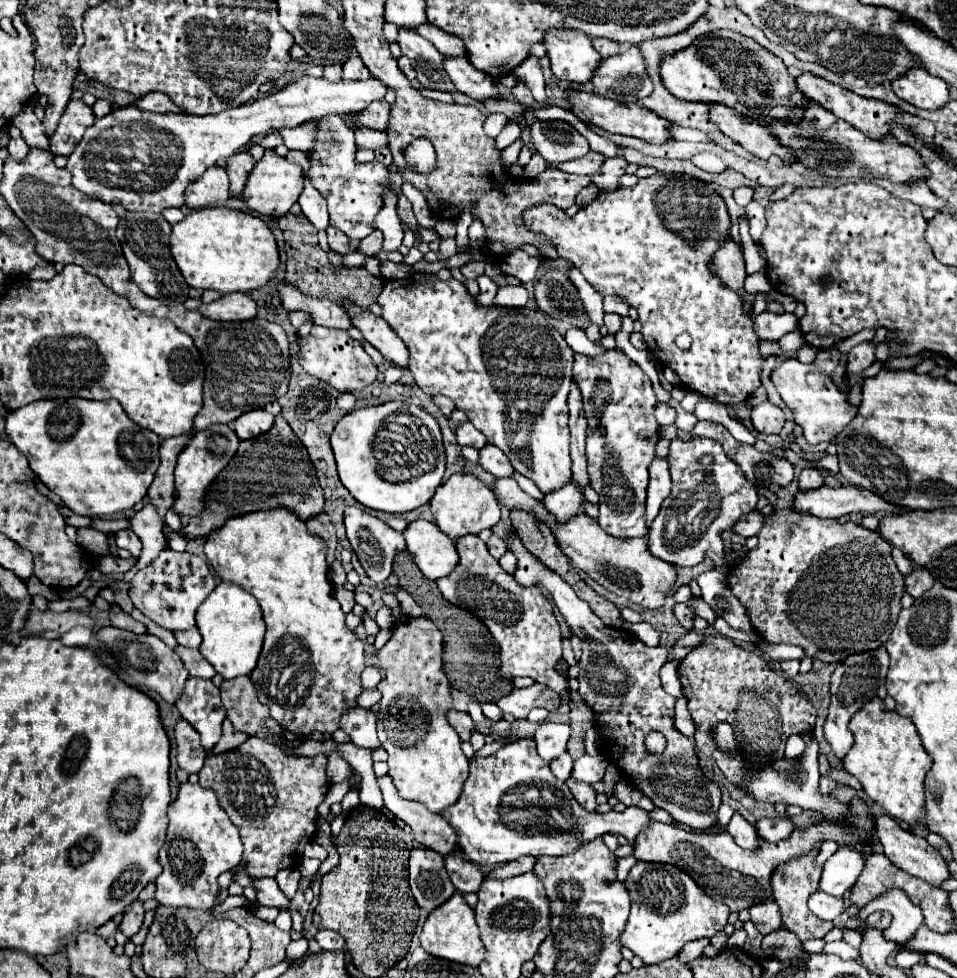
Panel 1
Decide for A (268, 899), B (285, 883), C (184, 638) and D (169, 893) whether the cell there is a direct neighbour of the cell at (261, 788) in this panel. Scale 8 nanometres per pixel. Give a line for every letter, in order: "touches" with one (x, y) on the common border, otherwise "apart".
A: touches (263, 876)
B: touches (284, 869)
C: apart
D: touches (228, 816)

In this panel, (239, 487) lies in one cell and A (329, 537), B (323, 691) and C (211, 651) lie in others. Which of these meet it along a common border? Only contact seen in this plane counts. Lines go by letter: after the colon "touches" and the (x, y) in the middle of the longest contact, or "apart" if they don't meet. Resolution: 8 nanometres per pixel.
A: touches (315, 516)
B: touches (256, 511)
C: apart

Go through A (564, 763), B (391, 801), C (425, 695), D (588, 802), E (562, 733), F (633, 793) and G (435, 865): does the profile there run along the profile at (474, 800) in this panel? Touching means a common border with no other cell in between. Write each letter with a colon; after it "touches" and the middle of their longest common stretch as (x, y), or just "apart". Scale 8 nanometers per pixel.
A: touches (553, 776)
B: touches (451, 827)
C: touches (461, 790)
D: touches (577, 800)
E: touches (538, 753)
F: touches (638, 807)
G: apart

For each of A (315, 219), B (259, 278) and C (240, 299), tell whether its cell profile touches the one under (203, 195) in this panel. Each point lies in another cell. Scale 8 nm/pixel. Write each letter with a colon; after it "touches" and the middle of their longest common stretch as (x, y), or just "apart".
A: apart
B: touches (208, 206)
C: apart

